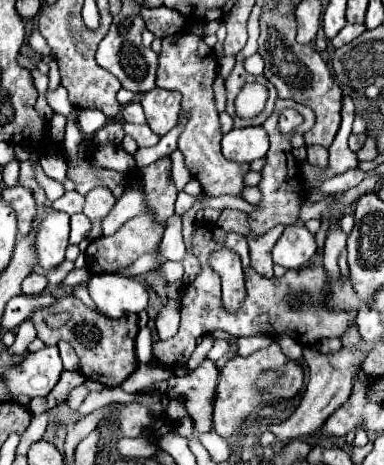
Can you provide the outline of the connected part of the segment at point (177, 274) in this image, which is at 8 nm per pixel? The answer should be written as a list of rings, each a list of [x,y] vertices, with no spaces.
[[[177,261],[163,263],[163,267],[159,271],[161,271],[161,275],[163,275],[163,279],[167,283],[175,283],[175,281],[181,281],[183,279],[183,265],[177,263]]]

